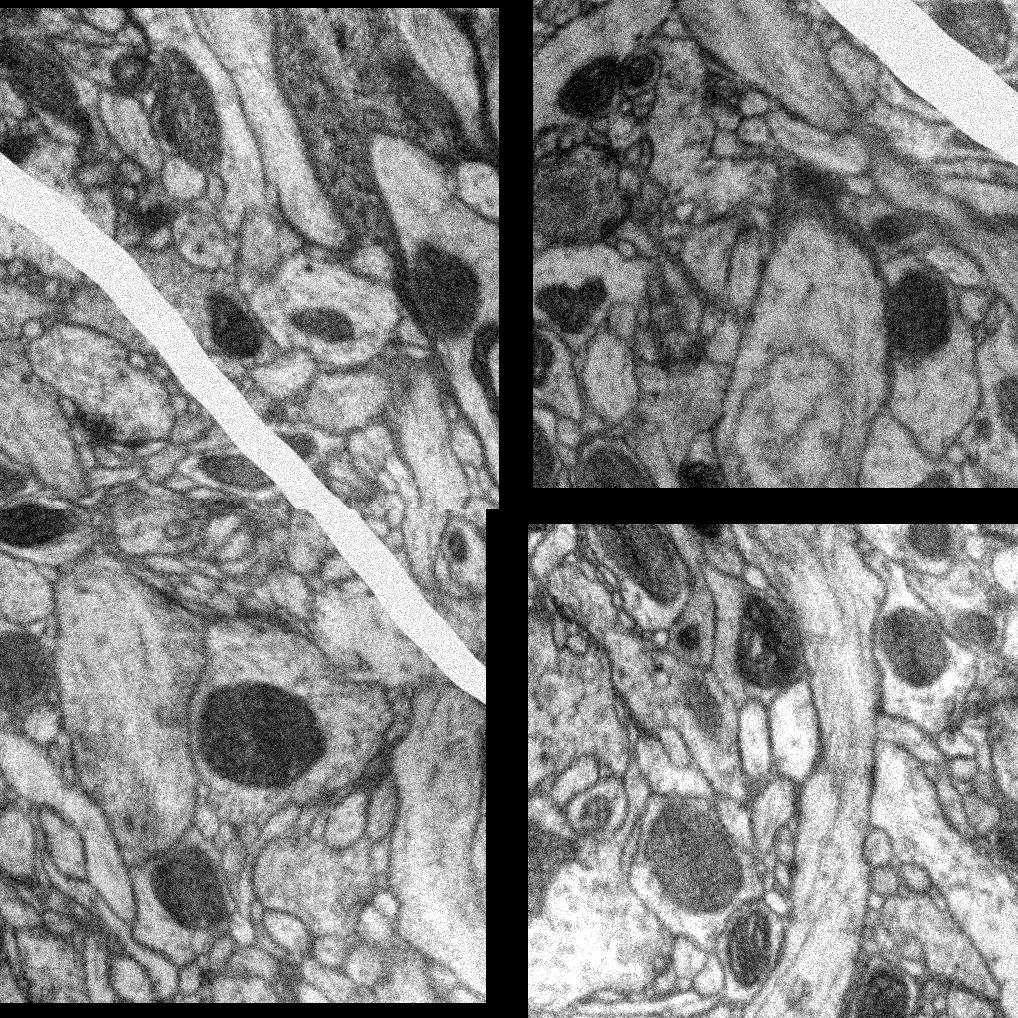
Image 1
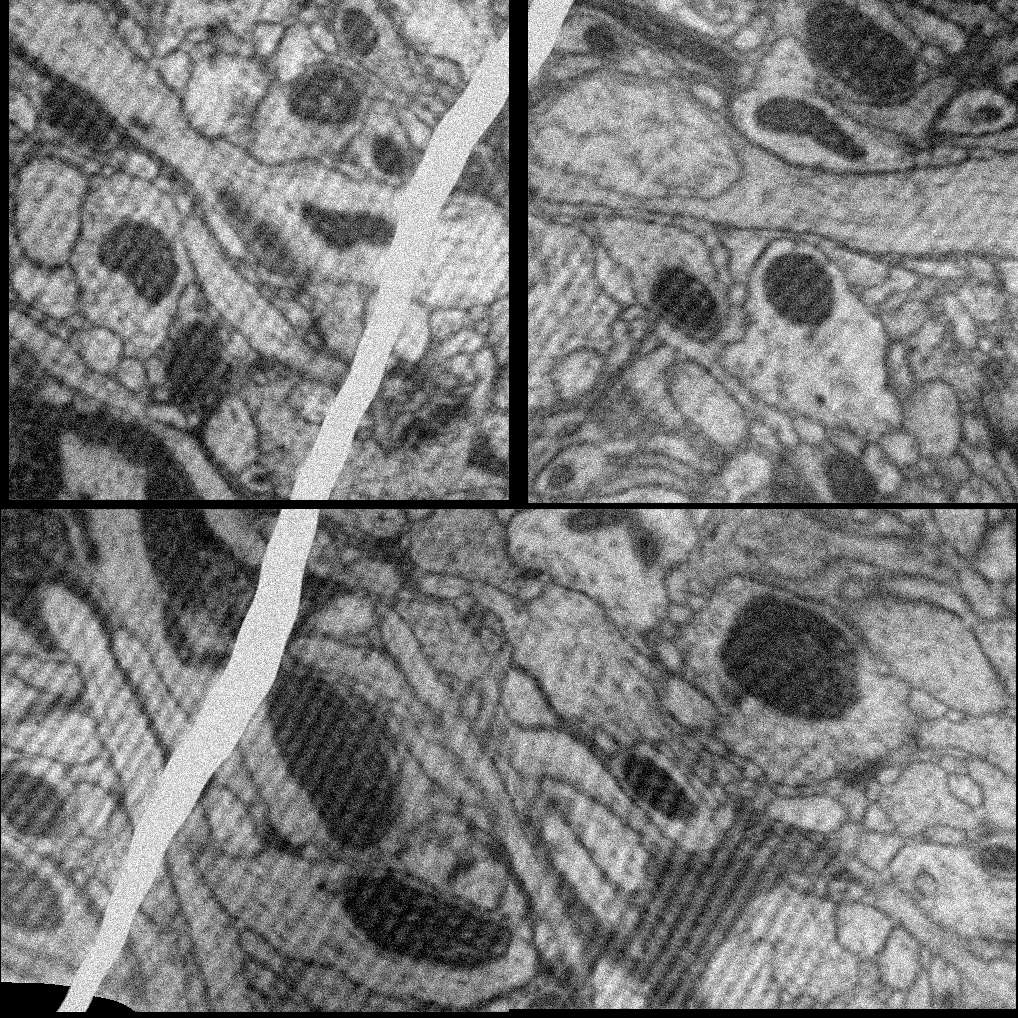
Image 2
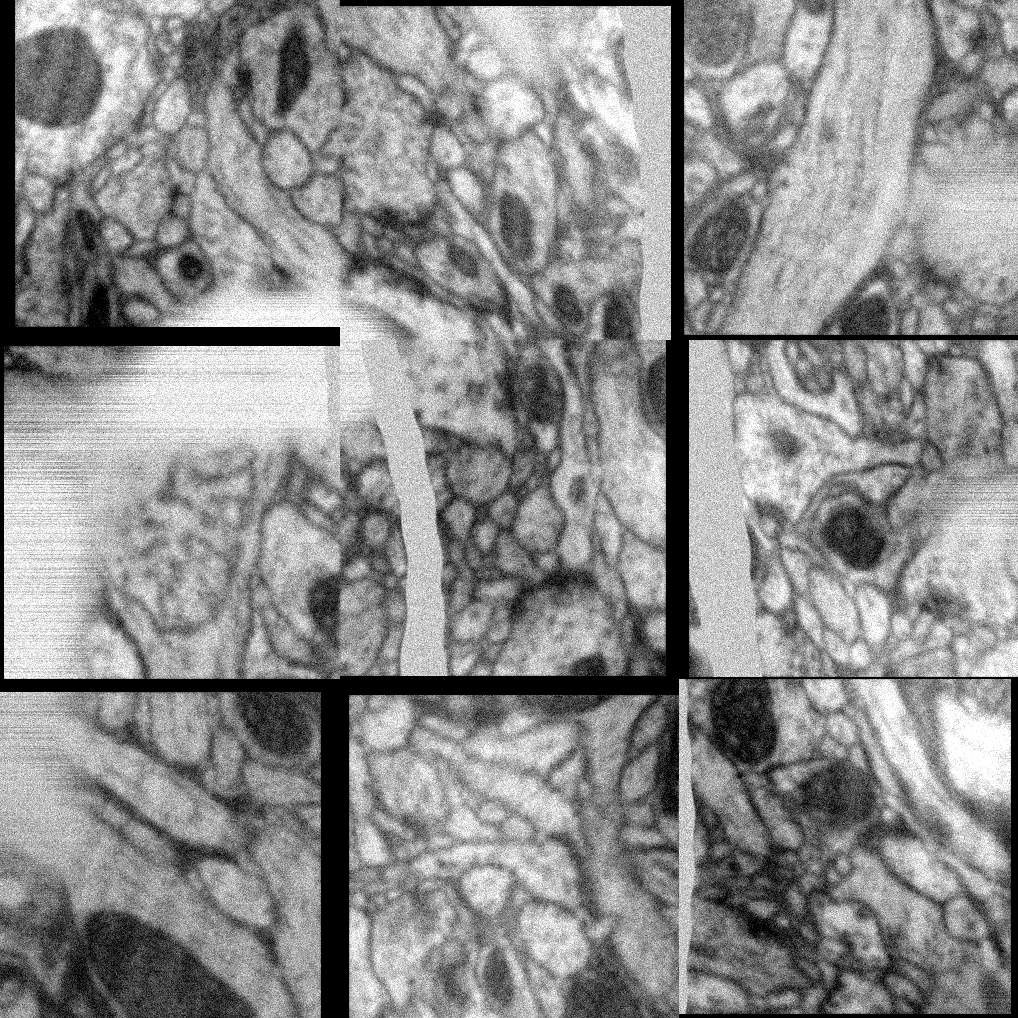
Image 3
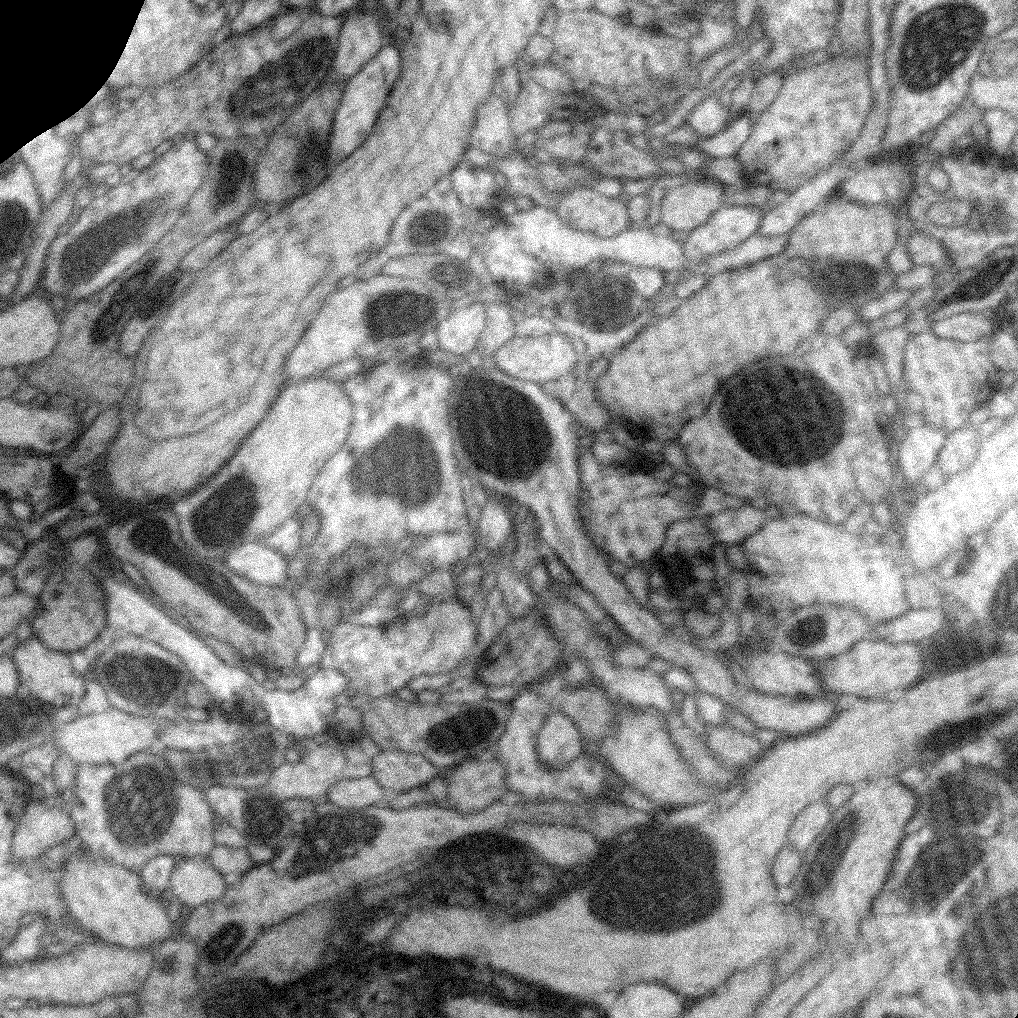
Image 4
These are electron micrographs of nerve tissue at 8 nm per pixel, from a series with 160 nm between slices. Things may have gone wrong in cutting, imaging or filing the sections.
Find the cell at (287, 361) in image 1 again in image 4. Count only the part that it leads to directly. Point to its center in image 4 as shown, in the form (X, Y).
(559, 742)

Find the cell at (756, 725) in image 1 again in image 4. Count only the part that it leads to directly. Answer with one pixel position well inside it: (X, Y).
(361, 40)

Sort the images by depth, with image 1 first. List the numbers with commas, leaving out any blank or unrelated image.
1, 4, 3, 2

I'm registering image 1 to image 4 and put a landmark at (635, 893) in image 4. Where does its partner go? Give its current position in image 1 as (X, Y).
(430, 272)

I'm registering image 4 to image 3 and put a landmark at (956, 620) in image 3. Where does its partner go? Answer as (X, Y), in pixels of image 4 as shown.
(648, 451)

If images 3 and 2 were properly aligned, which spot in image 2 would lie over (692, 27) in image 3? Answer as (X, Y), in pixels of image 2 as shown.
(877, 55)

